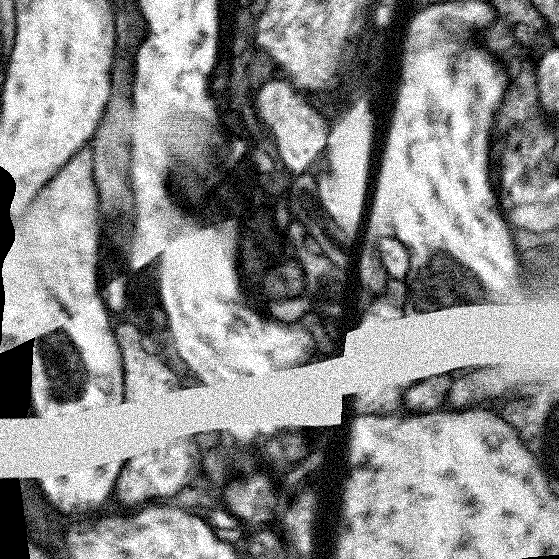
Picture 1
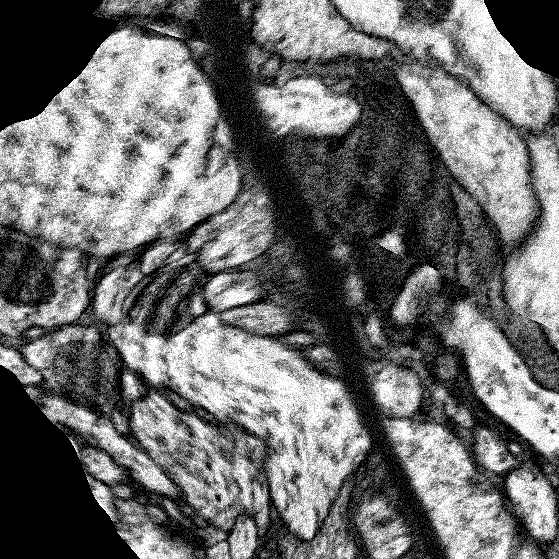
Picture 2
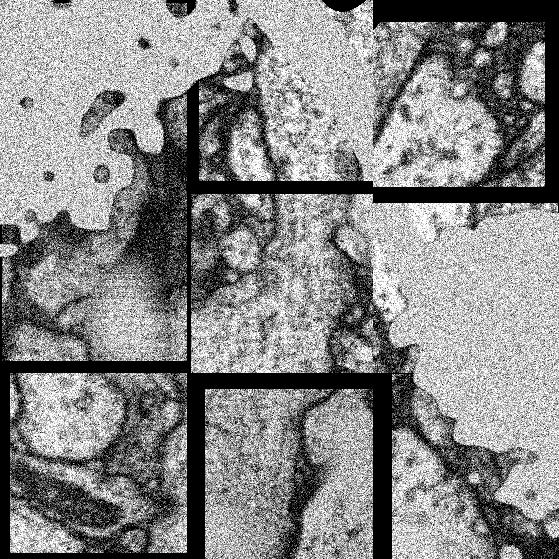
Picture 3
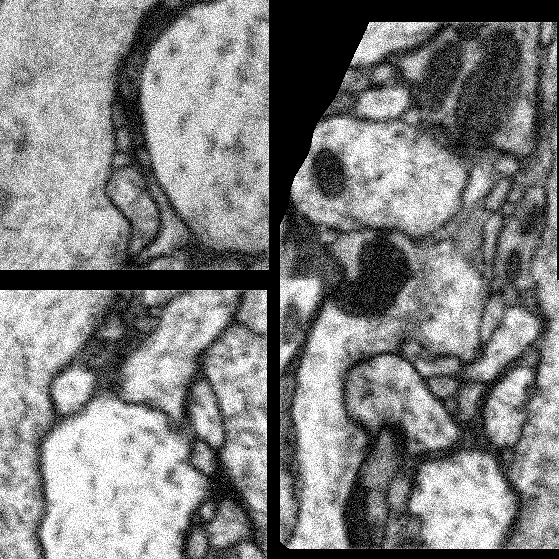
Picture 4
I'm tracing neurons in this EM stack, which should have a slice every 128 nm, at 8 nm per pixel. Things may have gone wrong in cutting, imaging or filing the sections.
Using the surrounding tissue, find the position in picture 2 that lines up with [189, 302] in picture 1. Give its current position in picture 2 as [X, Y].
[319, 108]

